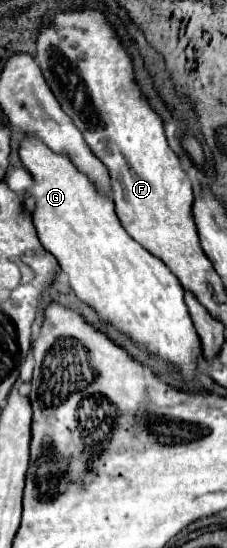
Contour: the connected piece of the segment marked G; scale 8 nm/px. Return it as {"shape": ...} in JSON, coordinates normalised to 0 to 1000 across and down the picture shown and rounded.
{"shape":[[[110,246],[110,254],[84,261],[84,290],[145,323],[145,338],[119,345],[119,356],[154,363],[137,400],[163,418],[172,440],[260,476],[260,487],[304,505],[304,520],[330,538],[357,549],[392,553],[454,586],[498,589],[542,608],[568,608],[621,637],[674,641],[709,655],[762,662],[815,695],[850,692],[868,681],[868,651],[885,648],[885,619],[850,600],[789,509],[709,473],[665,465],[639,451],[621,451],[604,440],[586,440],[586,432],[559,429],[507,392],[498,363],[427,349],[392,319],[322,301],[304,279],[242,279],[172,250]]]}

